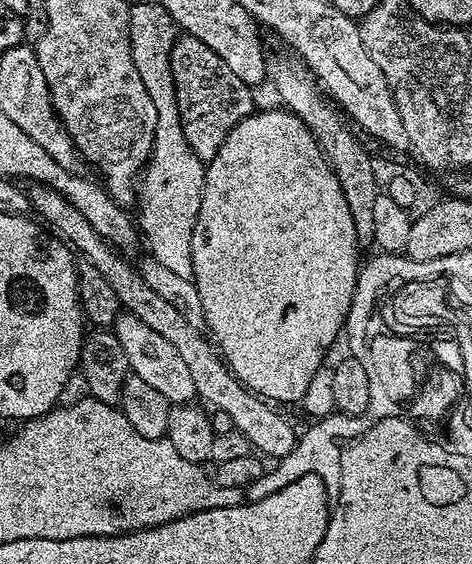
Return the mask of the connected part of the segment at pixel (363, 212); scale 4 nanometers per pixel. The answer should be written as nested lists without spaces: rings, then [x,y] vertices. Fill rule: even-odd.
[[[299,60],[278,61],[270,69],[270,81],[276,88],[283,104],[296,116],[303,119],[309,131],[314,135],[324,158],[334,171],[338,183],[342,187],[342,195],[346,195],[346,203],[350,207],[350,215],[354,215],[354,231],[356,240],[361,246],[373,244],[376,228],[374,227],[374,207],[376,198],[381,196],[382,189],[376,186],[376,169],[372,166],[372,157],[364,150],[364,145],[352,134],[353,126],[346,120],[345,114],[322,92],[311,69]]]

